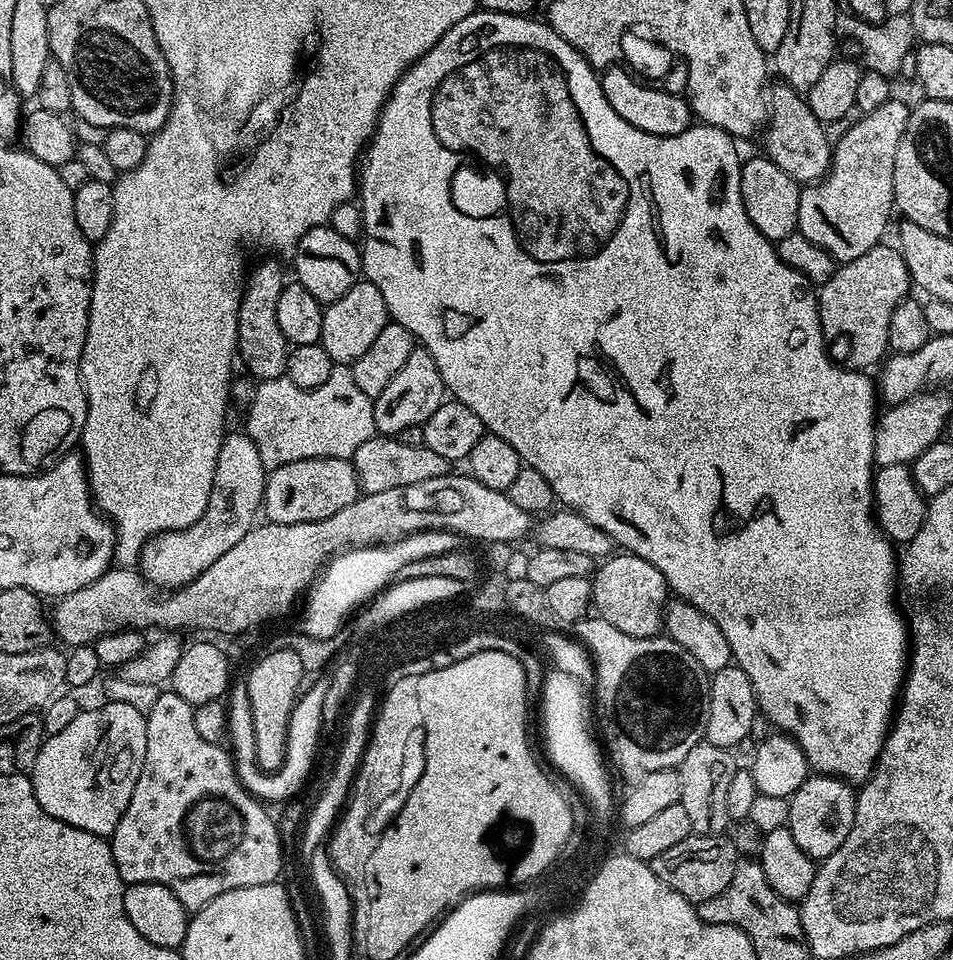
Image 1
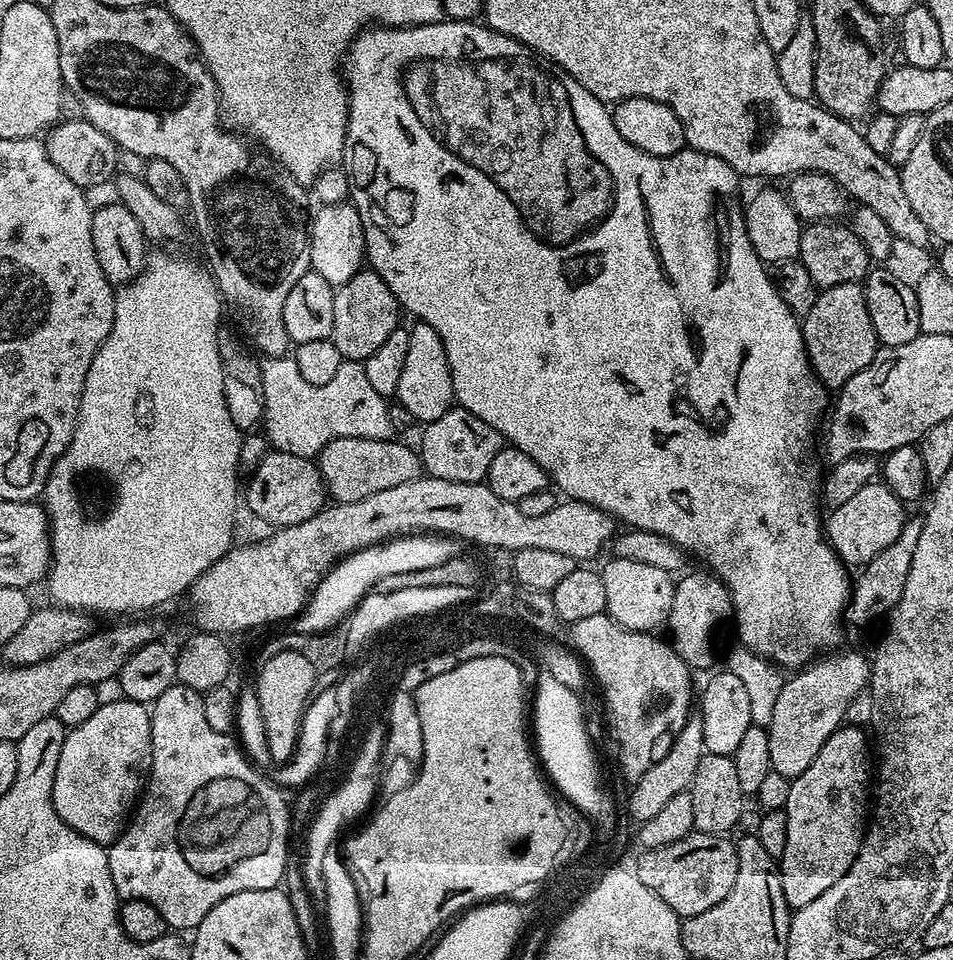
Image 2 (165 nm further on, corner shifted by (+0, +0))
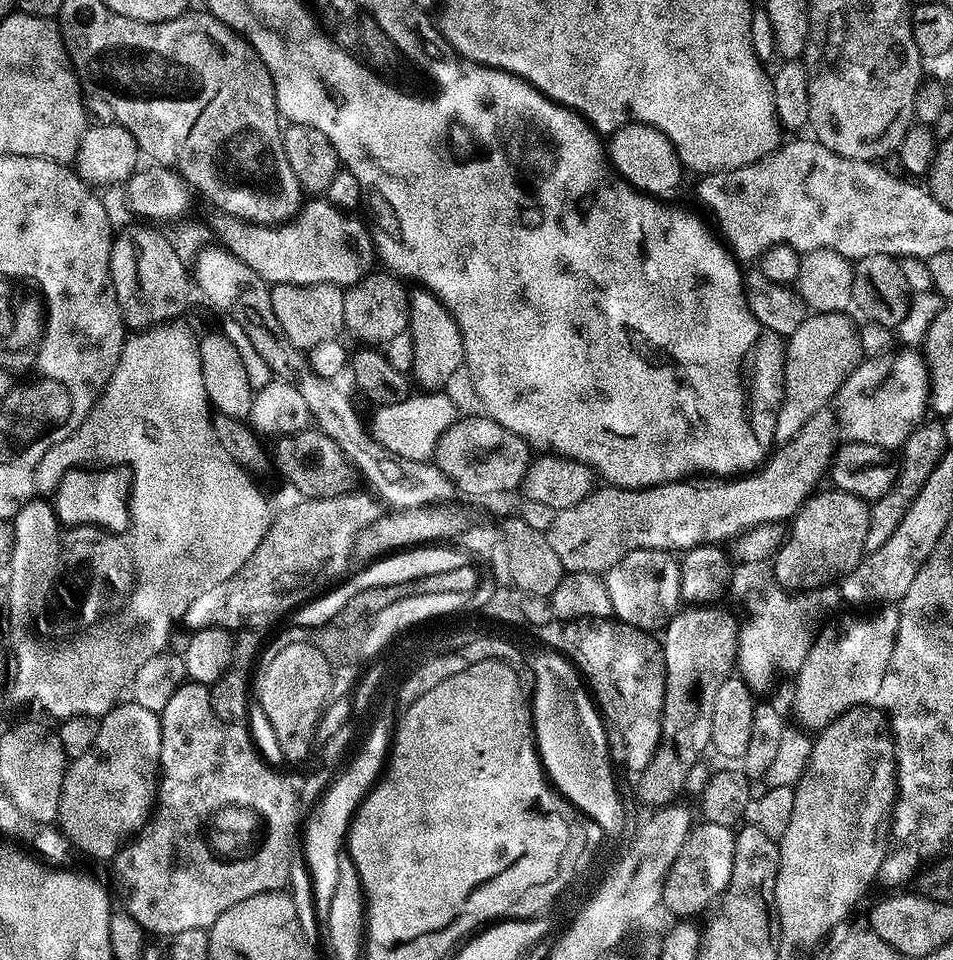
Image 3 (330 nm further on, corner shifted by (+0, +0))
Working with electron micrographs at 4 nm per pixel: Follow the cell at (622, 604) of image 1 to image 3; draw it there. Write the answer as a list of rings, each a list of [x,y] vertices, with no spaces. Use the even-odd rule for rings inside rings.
[[[634,550],[604,576],[610,590],[612,616],[643,632],[659,633],[681,611],[680,561],[671,552]]]

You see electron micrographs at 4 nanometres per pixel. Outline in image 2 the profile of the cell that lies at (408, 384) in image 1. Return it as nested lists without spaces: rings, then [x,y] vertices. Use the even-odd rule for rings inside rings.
[[[419,322],[413,325],[408,328],[410,342],[395,399],[399,407],[413,415],[416,422],[427,422],[442,418],[442,414],[446,414],[449,408],[453,407],[452,371],[450,362],[446,362],[446,346],[442,346],[438,330],[434,330],[434,326],[426,326]]]

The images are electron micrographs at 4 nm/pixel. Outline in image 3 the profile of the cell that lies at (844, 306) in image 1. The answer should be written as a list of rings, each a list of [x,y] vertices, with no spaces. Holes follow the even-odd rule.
[[[848,312],[810,314],[786,340],[784,357],[784,396],[780,399],[774,422],[774,441],[788,444],[806,426],[815,412],[822,410],[838,394],[850,374],[865,359],[856,324]]]

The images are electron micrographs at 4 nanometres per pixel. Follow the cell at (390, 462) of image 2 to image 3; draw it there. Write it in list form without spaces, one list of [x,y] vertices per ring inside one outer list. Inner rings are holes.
[[[303,430],[292,436],[281,436],[275,444],[274,464],[280,467],[281,474],[301,492],[299,494],[301,497],[318,500],[347,496],[357,487],[356,469],[326,433],[319,430]]]

